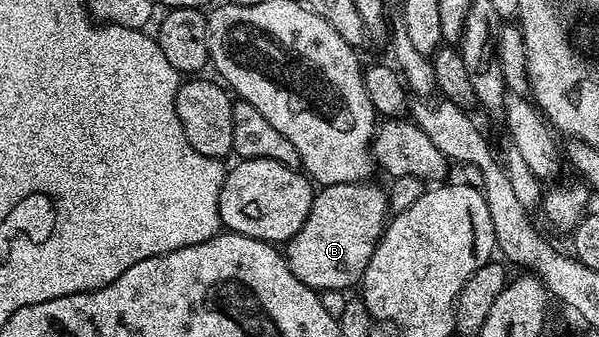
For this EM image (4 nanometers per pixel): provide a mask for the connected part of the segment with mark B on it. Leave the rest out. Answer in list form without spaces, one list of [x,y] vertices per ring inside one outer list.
[[[339,183],[326,185],[316,190],[313,206],[299,231],[284,246],[283,256],[289,265],[290,271],[307,287],[318,291],[326,289],[339,289],[349,291],[349,288],[360,282],[365,273],[367,263],[375,251],[377,242],[380,241],[385,231],[387,218],[390,216],[389,199],[384,188],[381,189],[374,183]]]

